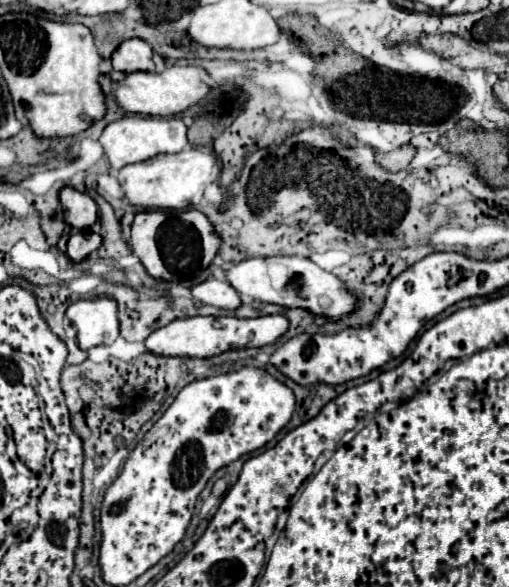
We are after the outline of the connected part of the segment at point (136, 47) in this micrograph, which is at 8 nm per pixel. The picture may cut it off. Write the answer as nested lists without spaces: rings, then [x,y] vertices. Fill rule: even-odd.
[[[140,38],[124,40],[112,54],[112,68],[118,72],[138,72],[138,70],[152,72],[154,70],[152,48]]]

